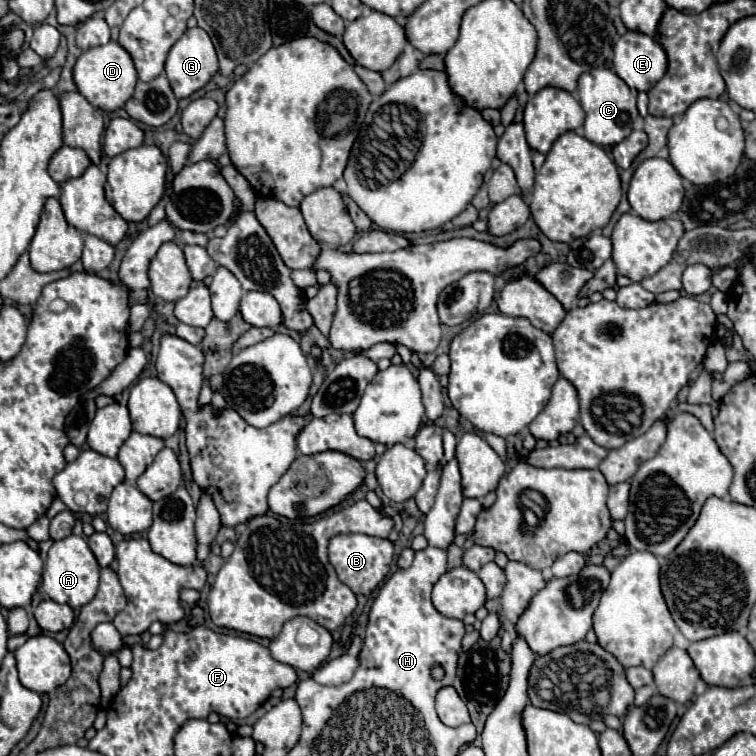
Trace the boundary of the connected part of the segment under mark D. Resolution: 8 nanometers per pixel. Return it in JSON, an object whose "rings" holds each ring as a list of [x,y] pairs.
{"rings":[[[110,41],[106,45],[92,47],[78,57],[74,65],[74,81],[78,85],[78,91],[90,101],[90,105],[102,111],[116,111],[124,107],[126,99],[130,99],[130,95],[134,93],[138,75],[130,53],[118,41]]]}

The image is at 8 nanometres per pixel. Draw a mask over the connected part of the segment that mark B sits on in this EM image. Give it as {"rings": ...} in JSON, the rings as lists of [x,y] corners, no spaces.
{"rings":[[[362,533],[334,535],[328,543],[328,559],[342,583],[346,583],[356,595],[370,595],[390,571],[394,559],[394,543],[390,539],[362,535]]]}

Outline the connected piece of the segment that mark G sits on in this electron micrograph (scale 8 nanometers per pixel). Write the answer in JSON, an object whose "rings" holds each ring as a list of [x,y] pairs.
{"rings":[[[200,27],[188,29],[170,49],[166,59],[166,75],[178,99],[190,97],[202,89],[218,71],[216,49],[208,33]]]}

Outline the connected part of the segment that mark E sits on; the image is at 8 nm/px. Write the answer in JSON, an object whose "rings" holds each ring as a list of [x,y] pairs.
{"rings":[[[626,31],[614,45],[614,73],[636,91],[648,91],[666,73],[666,51],[652,37]]]}

